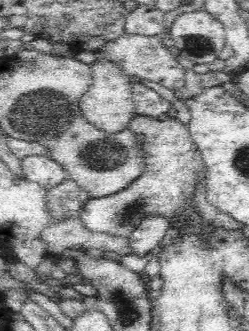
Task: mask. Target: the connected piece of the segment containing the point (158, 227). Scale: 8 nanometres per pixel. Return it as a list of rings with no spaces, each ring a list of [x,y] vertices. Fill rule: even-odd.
[[[161,215],[144,217],[128,237],[129,253],[140,259],[150,259],[150,255],[154,255],[154,251],[162,243],[169,226],[168,219],[164,219]]]

